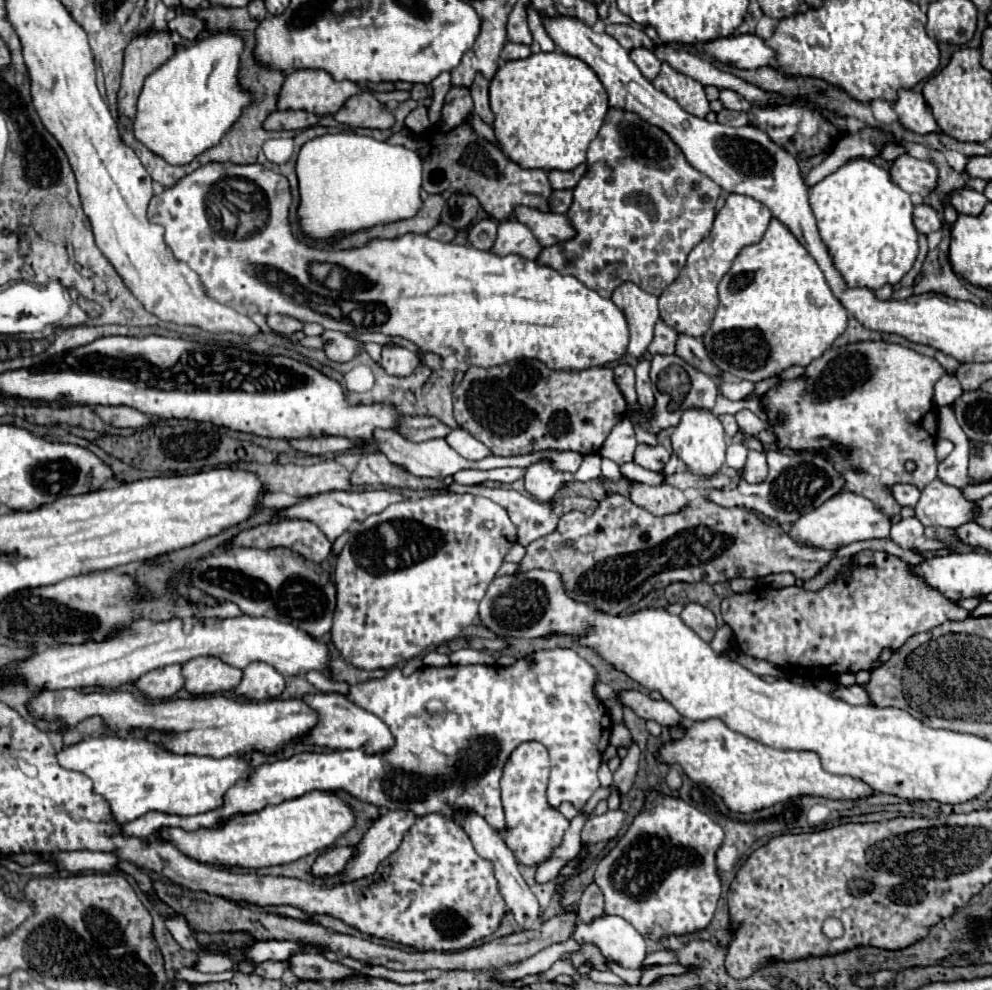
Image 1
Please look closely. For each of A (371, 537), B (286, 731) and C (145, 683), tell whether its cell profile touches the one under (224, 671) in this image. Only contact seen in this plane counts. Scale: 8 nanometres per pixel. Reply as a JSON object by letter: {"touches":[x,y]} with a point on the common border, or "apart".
{"A":"apart","B":{"touches":[206,695]},"C":{"touches":[182,675]}}

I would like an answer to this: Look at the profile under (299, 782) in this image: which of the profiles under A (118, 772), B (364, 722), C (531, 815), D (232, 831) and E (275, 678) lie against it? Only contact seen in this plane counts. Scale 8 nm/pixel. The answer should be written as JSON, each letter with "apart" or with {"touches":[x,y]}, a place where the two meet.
{"A":{"touches":[194,814]},"B":{"touches":[364,745]},"C":{"touches":[547,781]},"D":{"touches":[242,813]},"E":"apart"}

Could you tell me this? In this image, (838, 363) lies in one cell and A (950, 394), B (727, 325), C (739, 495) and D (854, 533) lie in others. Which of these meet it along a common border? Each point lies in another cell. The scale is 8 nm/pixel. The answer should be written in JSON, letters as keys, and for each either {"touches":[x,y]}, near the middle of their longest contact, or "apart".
{"A":{"touches":[933,391]},"B":{"touches":[818,357]},"C":{"touches":[830,463]},"D":{"touches":[868,499]}}

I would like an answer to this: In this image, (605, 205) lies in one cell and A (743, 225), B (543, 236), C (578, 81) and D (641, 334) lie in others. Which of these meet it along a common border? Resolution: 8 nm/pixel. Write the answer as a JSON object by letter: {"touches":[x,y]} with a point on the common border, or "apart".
{"A":{"touches":[688,254]},"B":{"touches":[565,239]},"C":{"touches":[596,134]},"D":{"touches":[636,285]}}

